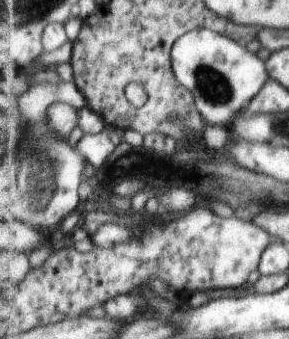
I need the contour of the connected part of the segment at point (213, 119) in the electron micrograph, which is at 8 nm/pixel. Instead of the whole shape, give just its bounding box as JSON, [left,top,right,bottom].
[173,28,272,128]

